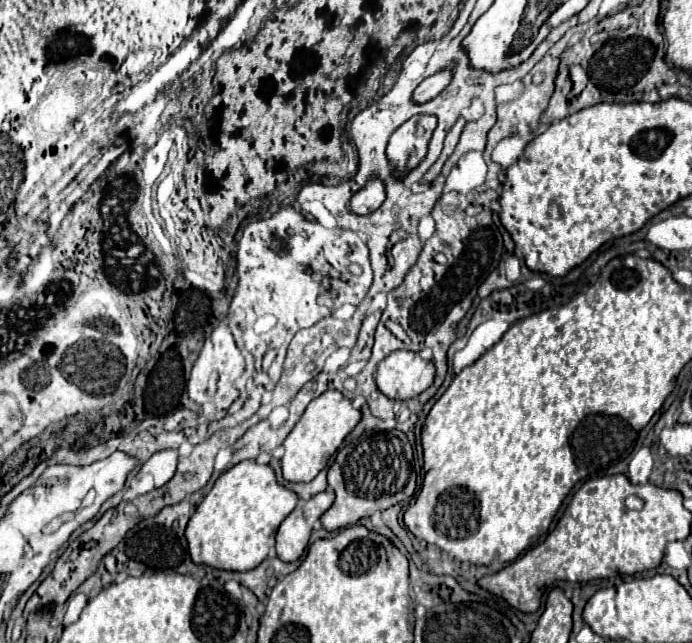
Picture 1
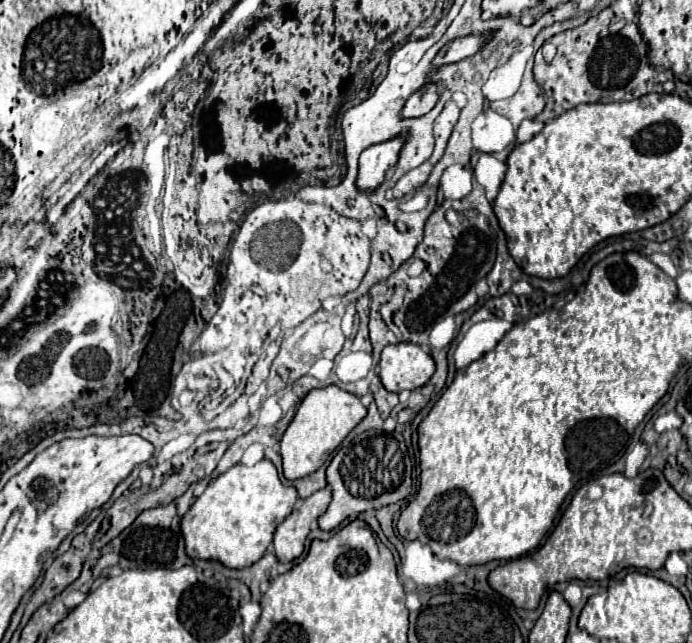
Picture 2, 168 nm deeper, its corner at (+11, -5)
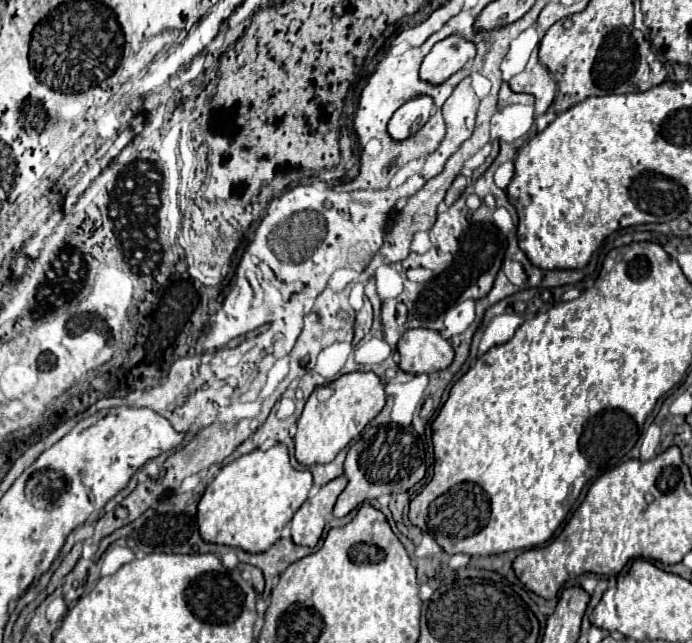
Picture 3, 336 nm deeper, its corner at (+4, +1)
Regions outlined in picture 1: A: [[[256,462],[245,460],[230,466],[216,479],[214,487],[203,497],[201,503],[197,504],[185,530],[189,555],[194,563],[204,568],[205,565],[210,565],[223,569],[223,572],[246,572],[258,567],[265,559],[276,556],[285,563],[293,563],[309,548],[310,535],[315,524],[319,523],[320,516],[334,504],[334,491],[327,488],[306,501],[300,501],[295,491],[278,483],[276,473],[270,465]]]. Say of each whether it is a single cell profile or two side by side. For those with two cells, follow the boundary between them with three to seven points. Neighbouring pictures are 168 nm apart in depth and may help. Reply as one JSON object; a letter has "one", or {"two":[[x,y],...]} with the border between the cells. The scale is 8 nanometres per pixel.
{"A":{"two":[[300,501],[277,528],[274,538],[275,553],[277,555]]}}

